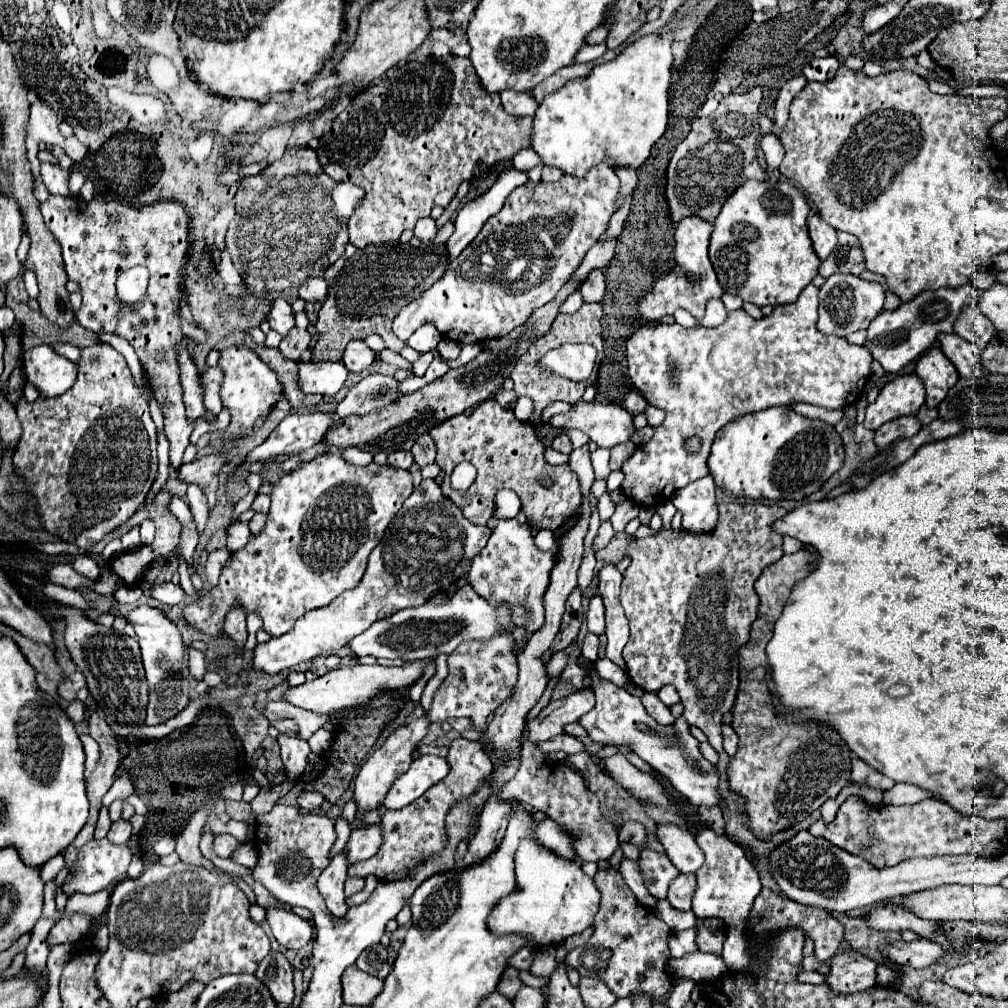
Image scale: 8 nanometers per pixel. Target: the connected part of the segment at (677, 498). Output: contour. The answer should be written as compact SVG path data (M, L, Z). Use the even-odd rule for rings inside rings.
M705 475L671 497L677 511L683 513L683 529L689 533L709 533L717 521L715 483Z

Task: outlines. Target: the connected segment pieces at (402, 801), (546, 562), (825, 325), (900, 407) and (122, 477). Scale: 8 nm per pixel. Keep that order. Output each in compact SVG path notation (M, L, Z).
M421 755L415 759L403 775L391 785L387 797L383 801L385 809L403 809L413 803L419 795L423 795L431 785L443 781L449 773L447 759L439 755Z
M507 519L497 521L491 541L473 559L467 581L473 591L479 597L485 597L491 605L501 605L501 601L507 601L513 625L523 627L527 637L543 625L543 593L547 589L551 565L555 565L555 551L537 549L531 529L519 519Z
M849 273L831 275L819 289L817 329L823 335L835 335L835 337L847 337L853 331L867 329L867 325L883 311L883 301L885 301L885 289L881 285L863 281Z
M915 373L899 375L897 379L889 381L881 389L877 401L867 407L863 425L875 431L887 421L899 419L903 415L915 415L925 403L925 387L921 383L923 381Z
M97 343L81 349L77 379L67 393L59 397L39 397L33 403L21 397L15 403L15 411L23 425L23 437L13 455L13 469L25 481L25 491L35 499L35 511L45 531L87 551L121 527L145 503L157 477L155 423L127 361L111 345Z

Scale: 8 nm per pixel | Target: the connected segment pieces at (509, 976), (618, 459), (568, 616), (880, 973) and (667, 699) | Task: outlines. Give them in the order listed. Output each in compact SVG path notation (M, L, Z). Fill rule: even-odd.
M507 967L505 971L503 971L503 977L499 979L499 985L497 985L497 991L503 995L503 997L507 997L507 999L513 999L515 997L515 993L521 989L521 979L517 977L517 969L513 969L513 967Z
M625 441L625 443L619 443L611 449L611 469L613 471L619 471L621 465L627 461L627 457L635 451L635 443L633 441Z
M575 589L567 599L563 621L561 621L555 641L551 645L551 651L557 653L557 651L565 649L577 637L581 623L583 623L583 593L579 589Z
M881 964L877 967L876 983L880 986L888 986L898 977L898 973L889 966Z
M665 685L659 693L659 699L669 707L669 705L675 705L675 703L679 703L679 693L677 693L677 689L675 687L671 687L671 685Z

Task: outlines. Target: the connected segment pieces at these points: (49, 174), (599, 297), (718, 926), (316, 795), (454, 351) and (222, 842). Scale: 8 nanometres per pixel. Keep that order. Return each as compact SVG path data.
M41 163L41 179L51 195L73 197L73 193L69 191L69 171L61 169L59 165Z
M593 269L593 273L589 275L589 281L581 287L583 293L583 301L585 303L601 303L605 297L605 279L601 275L601 271Z
M697 919L695 945L703 953L721 953L725 941L725 925L721 919Z
M303 791L299 797L297 797L297 805L305 811L319 811L321 809L321 803L325 801L325 797L319 793L319 791Z
M442 338L436 347L440 356L445 360L455 360L460 355L461 345L456 341Z
M217 835L215 843L213 843L213 851L219 857L231 857L231 853L235 851L237 845L239 845L239 841L233 835Z

